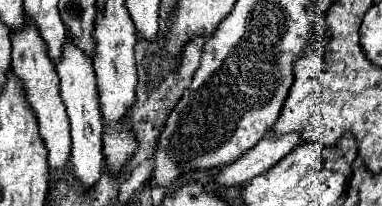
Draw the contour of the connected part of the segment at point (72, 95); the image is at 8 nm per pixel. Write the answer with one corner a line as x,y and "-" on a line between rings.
67,36
61,52
61,60
57,62
57,74
61,78
61,98
67,106
67,114
71,120
71,166
73,174
79,178
83,190
89,190
101,176
103,166
103,112
99,102
99,90
97,90
97,78
93,70
91,58

